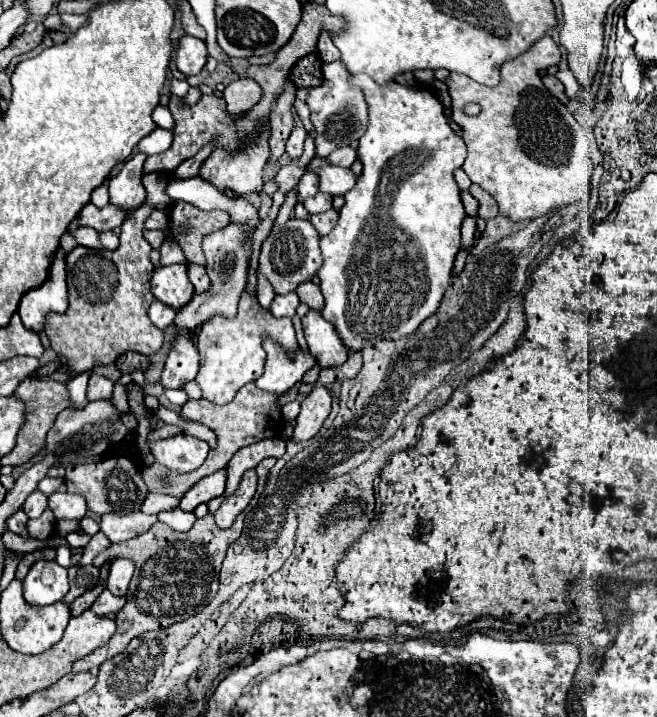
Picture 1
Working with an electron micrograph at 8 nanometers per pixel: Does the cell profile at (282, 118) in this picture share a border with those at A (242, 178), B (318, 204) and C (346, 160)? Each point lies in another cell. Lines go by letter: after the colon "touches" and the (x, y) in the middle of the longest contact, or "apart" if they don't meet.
A: touches (268, 142)
B: apart
C: apart

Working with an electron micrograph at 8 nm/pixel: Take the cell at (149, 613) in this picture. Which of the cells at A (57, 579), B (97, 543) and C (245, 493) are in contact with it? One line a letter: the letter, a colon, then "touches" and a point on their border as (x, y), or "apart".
A: apart
B: touches (99, 553)
C: touches (222, 527)

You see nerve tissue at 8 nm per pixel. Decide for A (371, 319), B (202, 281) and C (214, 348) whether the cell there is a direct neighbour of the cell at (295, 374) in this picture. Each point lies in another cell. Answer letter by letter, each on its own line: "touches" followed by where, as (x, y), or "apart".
A: apart
B: apart
C: touches (266, 354)

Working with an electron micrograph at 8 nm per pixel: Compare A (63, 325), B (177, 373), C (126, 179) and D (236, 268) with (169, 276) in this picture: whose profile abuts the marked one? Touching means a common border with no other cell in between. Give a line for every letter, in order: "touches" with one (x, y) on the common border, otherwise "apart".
A: touches (149, 284)
B: apart
C: apart
D: touches (186, 303)

